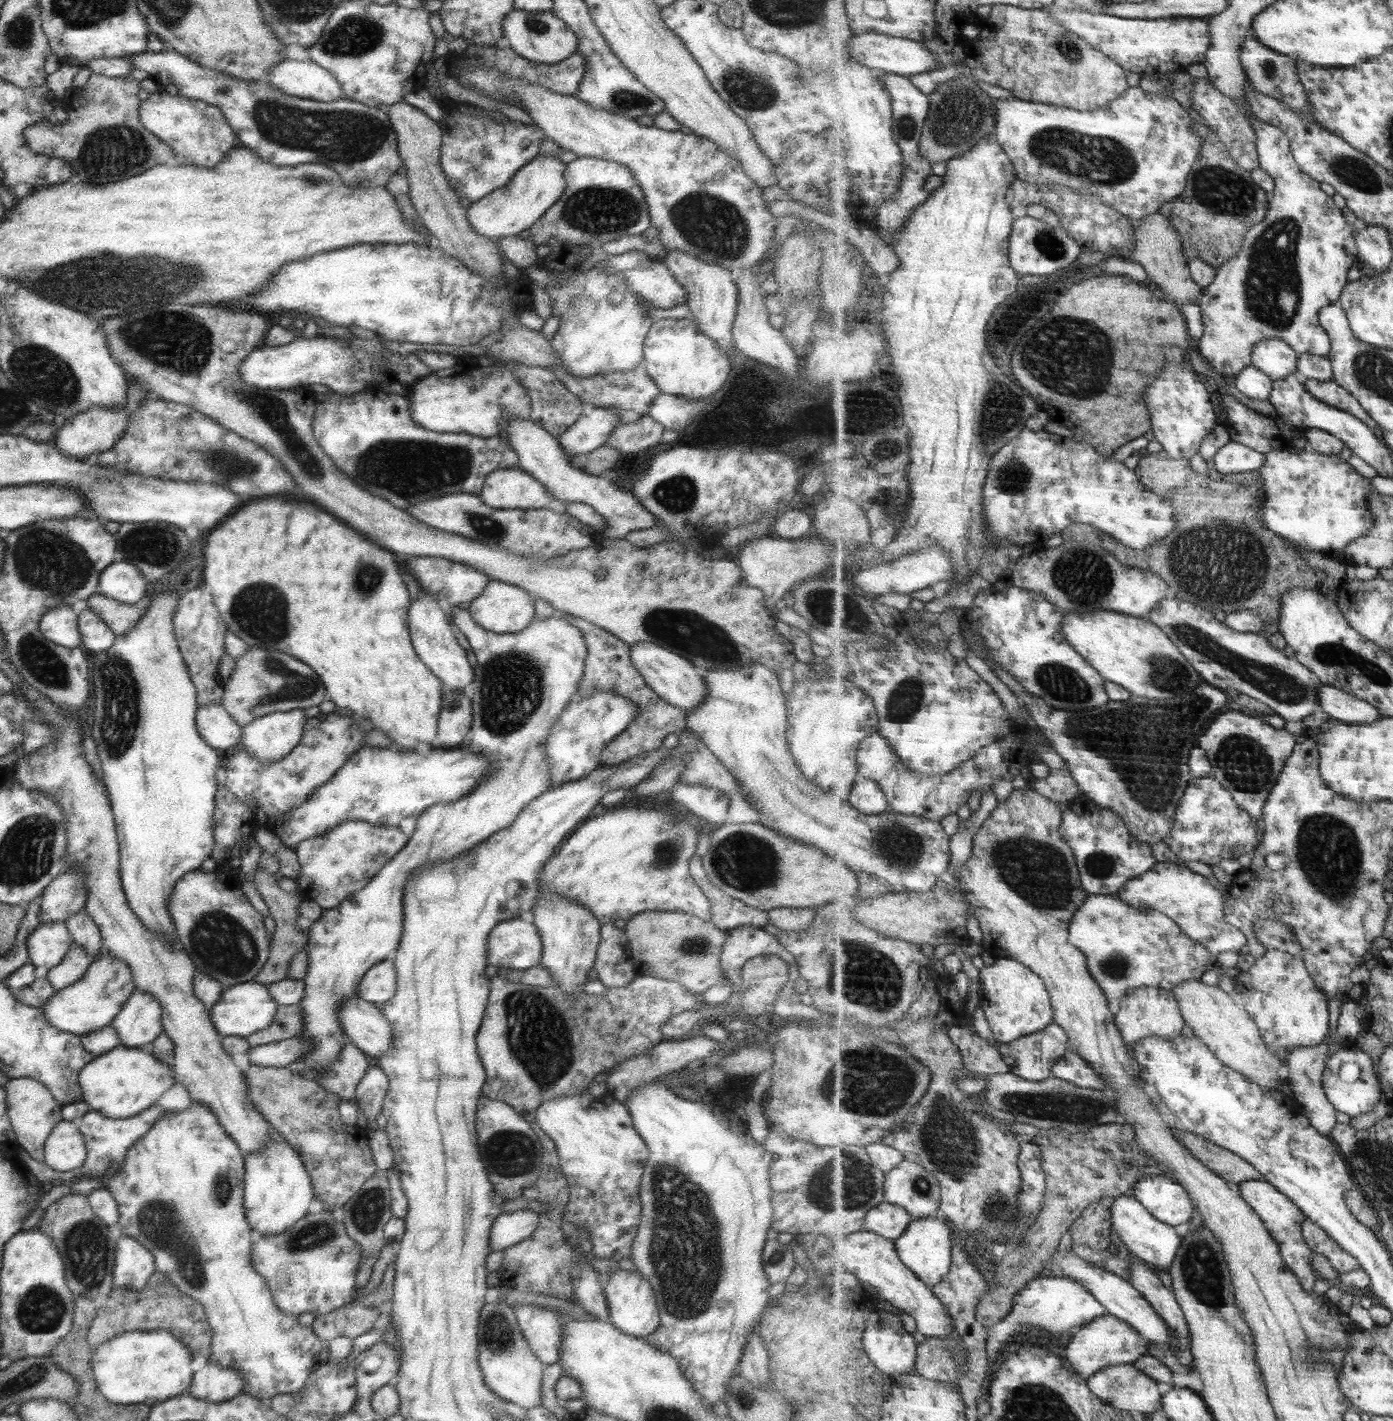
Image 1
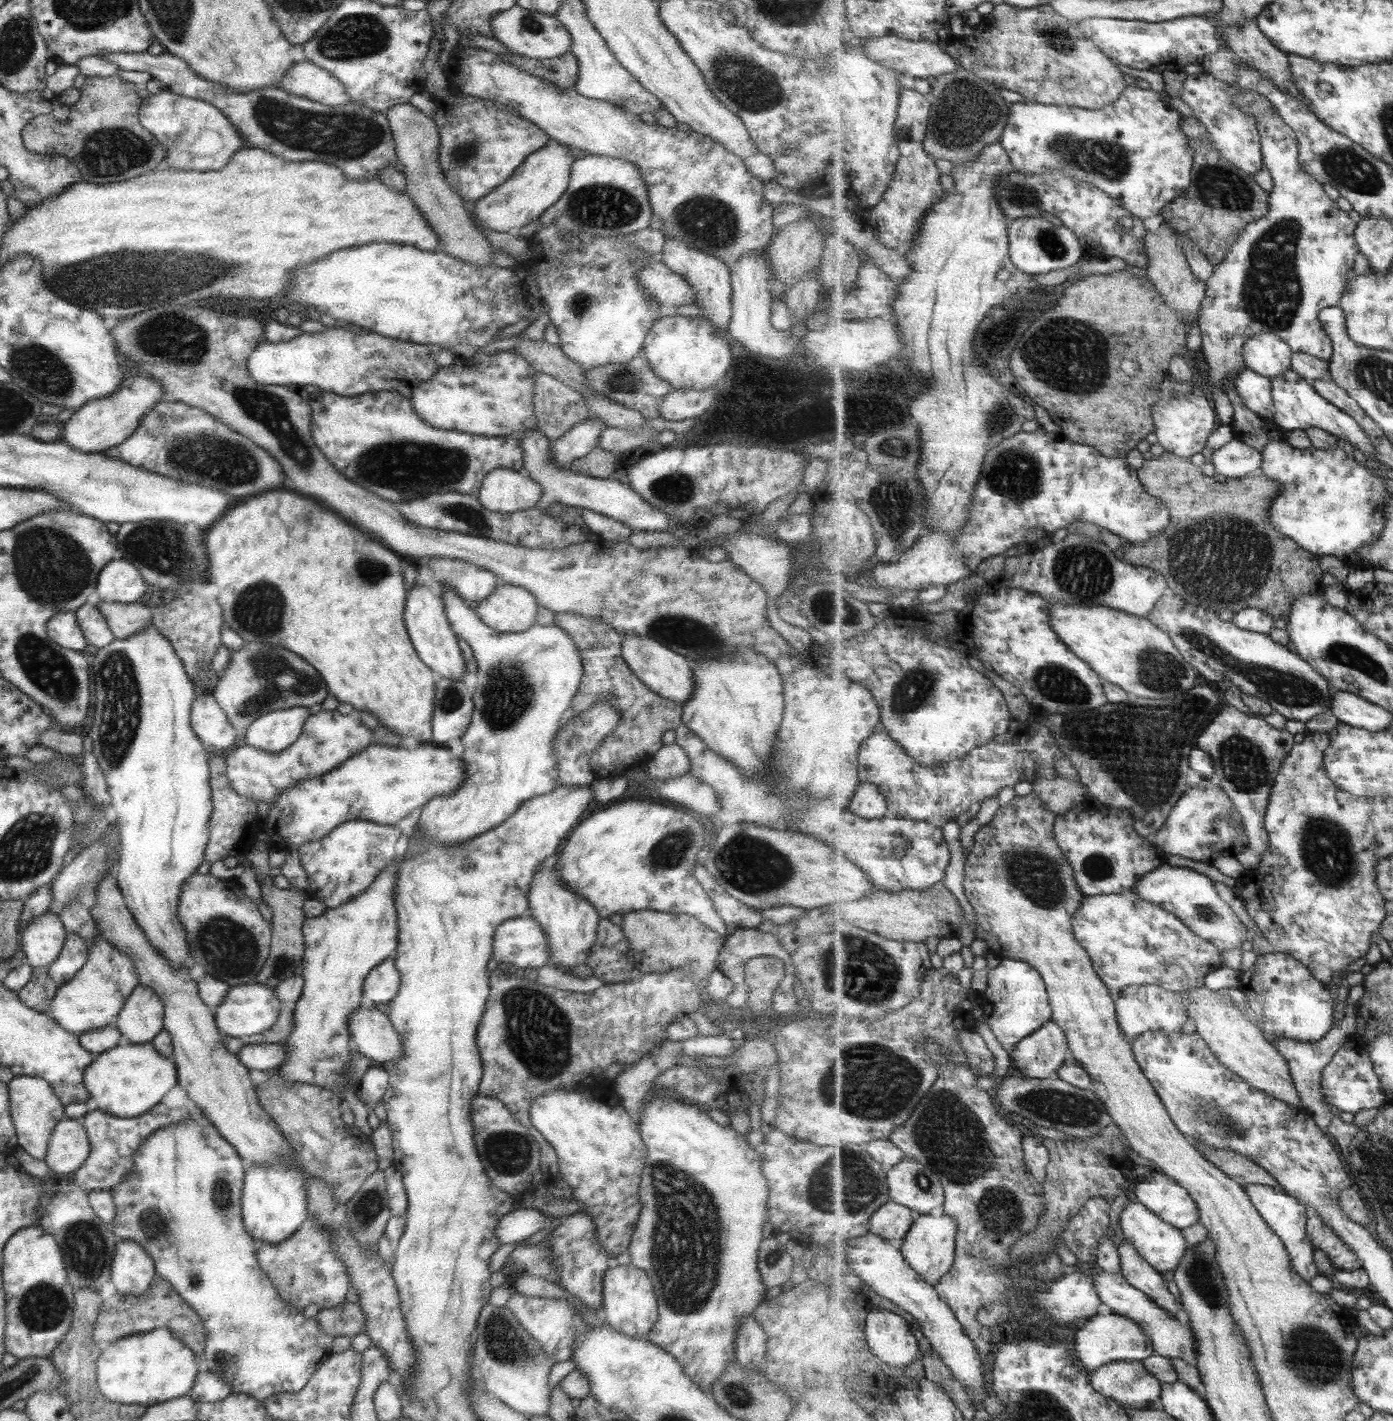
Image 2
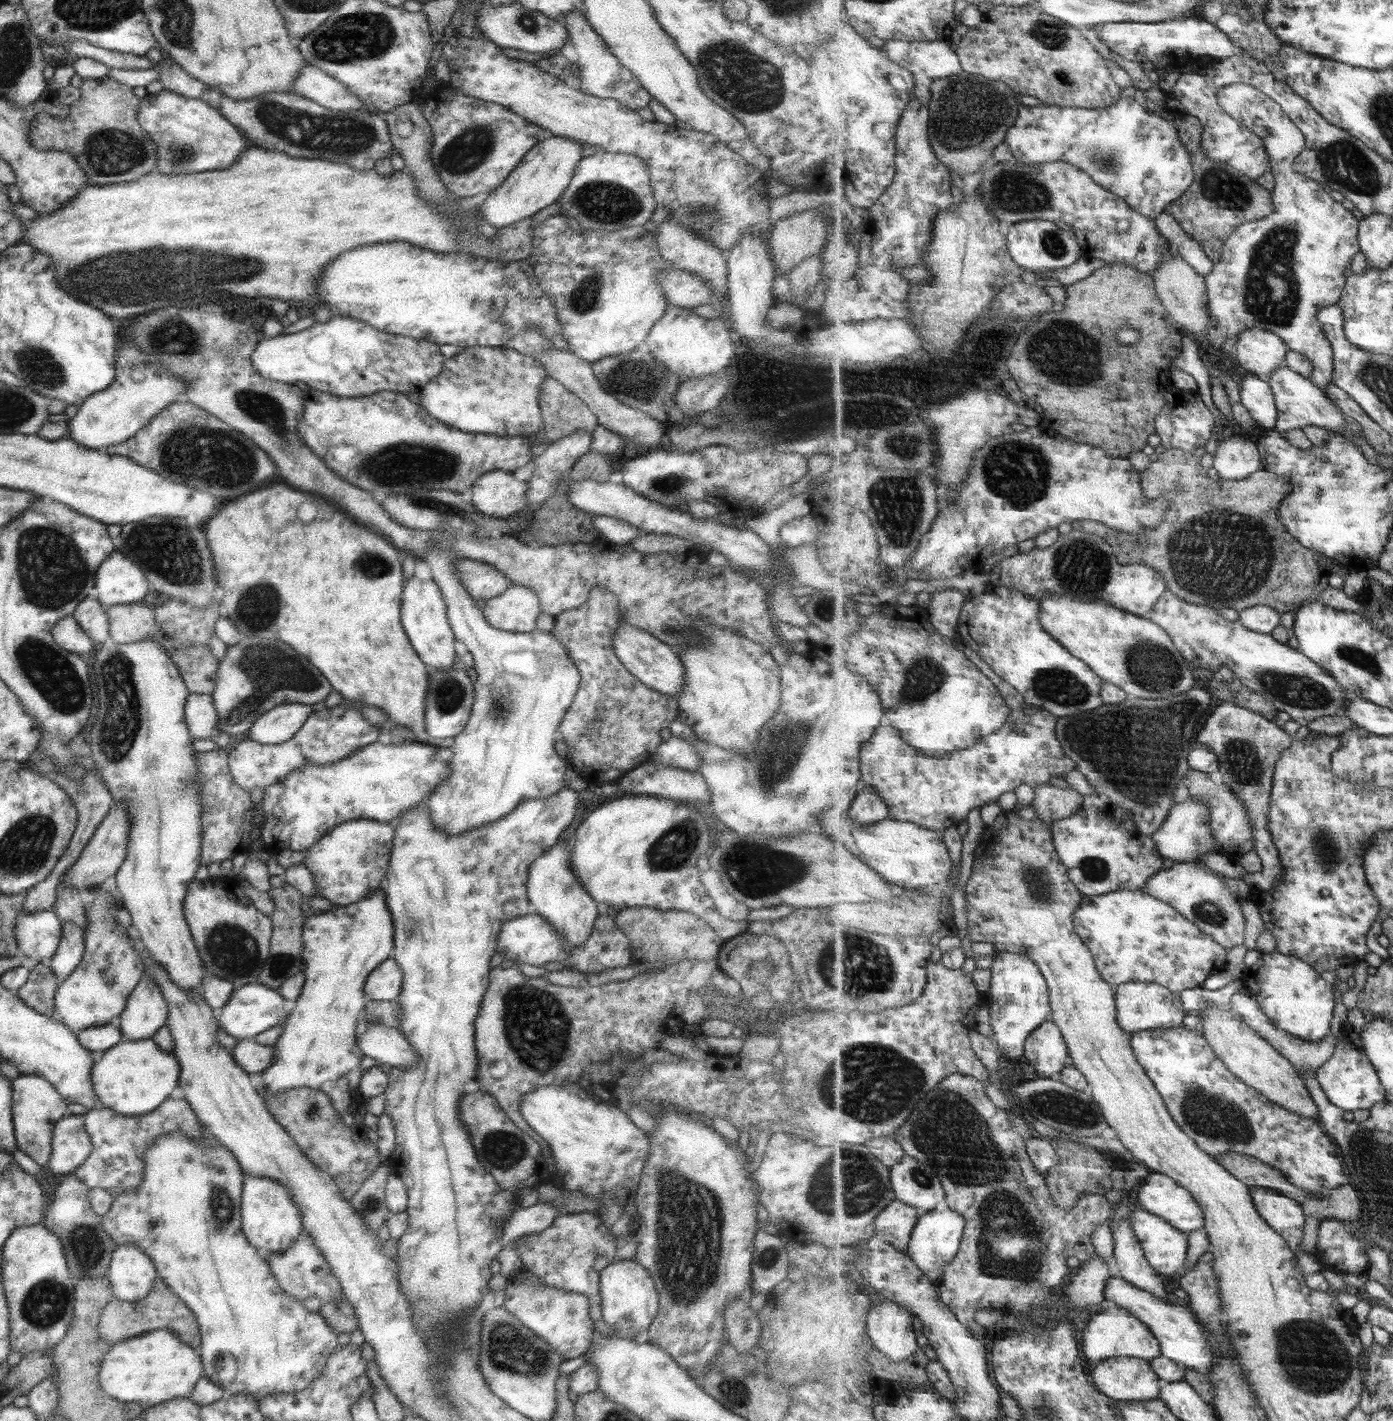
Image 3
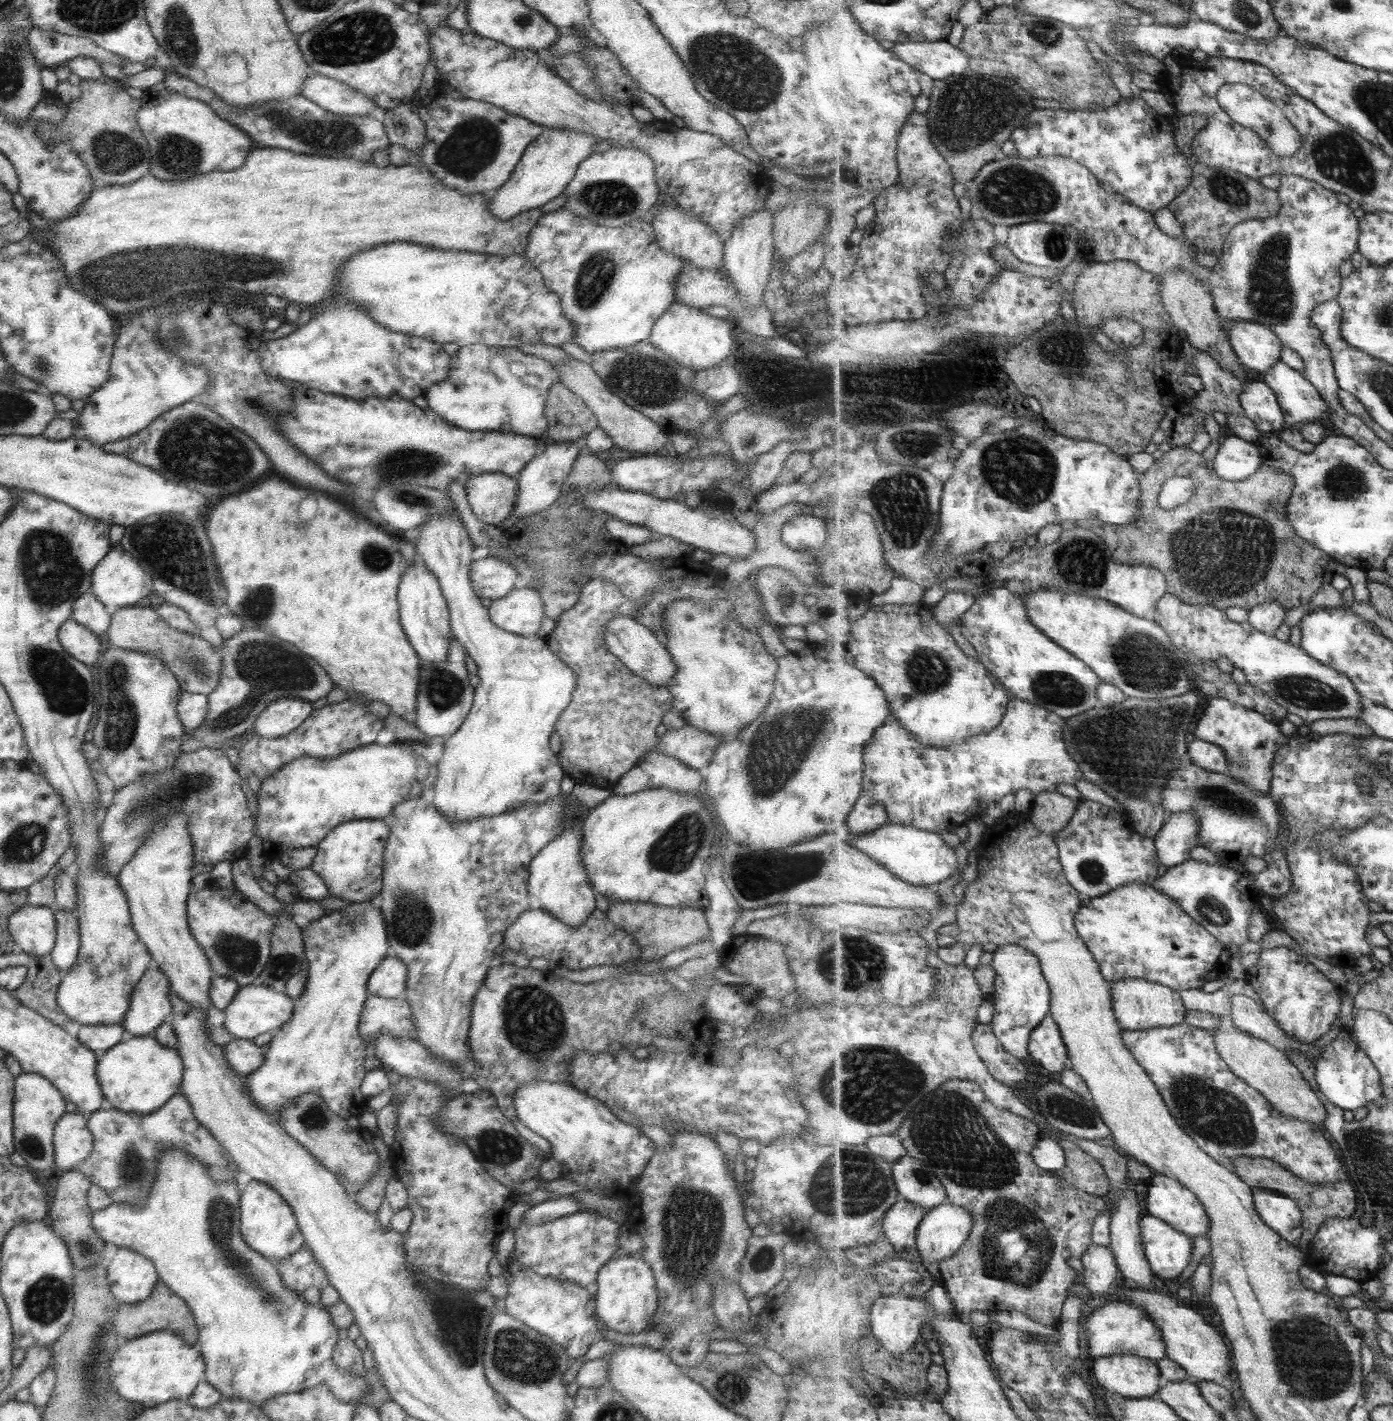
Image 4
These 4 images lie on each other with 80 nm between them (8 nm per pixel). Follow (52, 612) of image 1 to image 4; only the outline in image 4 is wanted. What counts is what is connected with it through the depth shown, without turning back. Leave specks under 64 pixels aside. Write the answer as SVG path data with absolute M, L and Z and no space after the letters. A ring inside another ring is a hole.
M68 619L61 624L56 637L59 646L71 658L92 668L91 672L94 676L93 664L95 664L95 660L99 656L99 650L101 650L97 636L82 625Z

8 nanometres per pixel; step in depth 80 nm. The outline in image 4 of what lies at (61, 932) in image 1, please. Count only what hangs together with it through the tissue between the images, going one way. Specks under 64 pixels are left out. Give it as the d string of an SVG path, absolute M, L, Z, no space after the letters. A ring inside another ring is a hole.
M25 905L8 916L7 928L16 950L30 957L49 955L55 940L54 910Z

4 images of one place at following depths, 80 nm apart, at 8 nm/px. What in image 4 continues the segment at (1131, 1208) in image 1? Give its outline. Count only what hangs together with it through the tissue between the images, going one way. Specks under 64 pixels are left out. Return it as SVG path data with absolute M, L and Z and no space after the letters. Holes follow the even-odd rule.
M1149 1213L1142 1216L1141 1225L1144 1249L1156 1276L1161 1279L1186 1276L1186 1268L1190 1267L1190 1262L1194 1256L1193 1237L1187 1233L1179 1232L1178 1229L1167 1224L1167 1221Z

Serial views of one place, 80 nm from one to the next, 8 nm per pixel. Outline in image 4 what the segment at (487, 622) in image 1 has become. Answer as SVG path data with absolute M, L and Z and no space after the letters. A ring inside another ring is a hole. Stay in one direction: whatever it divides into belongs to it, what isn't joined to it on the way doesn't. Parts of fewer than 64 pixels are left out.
M526 586L519 589L511 589L503 598L492 601L486 609L488 619L496 628L515 634L515 636L533 638L544 618L542 600L539 593L535 589L530 589Z

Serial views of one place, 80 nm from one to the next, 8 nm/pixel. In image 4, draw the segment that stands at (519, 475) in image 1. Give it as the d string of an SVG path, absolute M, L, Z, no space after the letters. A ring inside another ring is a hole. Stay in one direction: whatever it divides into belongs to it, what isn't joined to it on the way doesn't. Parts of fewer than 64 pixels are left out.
M501 473L472 476L464 486L471 512L483 523L503 525L515 502L515 479Z

